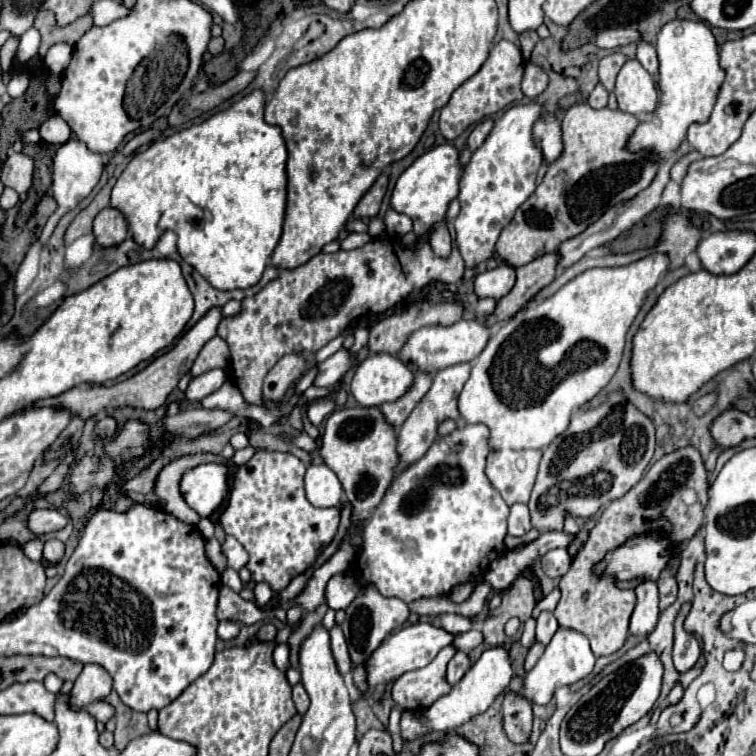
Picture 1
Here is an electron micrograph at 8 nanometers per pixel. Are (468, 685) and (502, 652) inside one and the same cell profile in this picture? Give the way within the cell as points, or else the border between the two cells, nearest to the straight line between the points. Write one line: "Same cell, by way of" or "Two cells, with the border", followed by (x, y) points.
Same cell, by way of (486, 661)

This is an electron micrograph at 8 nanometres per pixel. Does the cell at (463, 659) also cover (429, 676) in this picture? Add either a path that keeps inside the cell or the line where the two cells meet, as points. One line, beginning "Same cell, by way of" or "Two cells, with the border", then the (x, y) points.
Two cells, with the border (452, 686), (445, 680), (445, 674), (447, 673), (447, 664), (457, 653), (457, 650)

